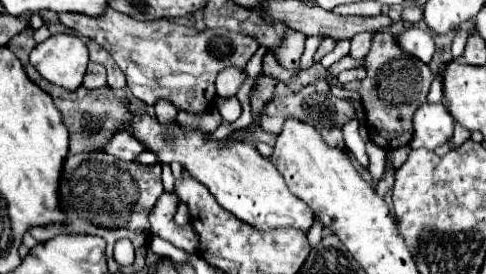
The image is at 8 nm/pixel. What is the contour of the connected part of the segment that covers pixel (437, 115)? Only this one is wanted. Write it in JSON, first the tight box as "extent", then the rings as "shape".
{"extent":[411,102,453,150],"shape":[[[423,102],[421,108],[415,110],[413,116],[413,140],[411,148],[427,148],[435,150],[445,144],[453,134],[453,116],[445,108],[445,104]]]}

